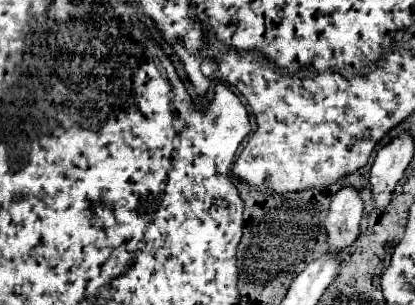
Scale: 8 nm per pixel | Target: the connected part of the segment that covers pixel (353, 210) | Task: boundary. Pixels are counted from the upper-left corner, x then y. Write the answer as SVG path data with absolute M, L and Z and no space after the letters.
M344 186L340 192L334 194L324 224L328 232L330 250L344 250L356 240L362 210L364 210L364 202L360 198L358 188Z

